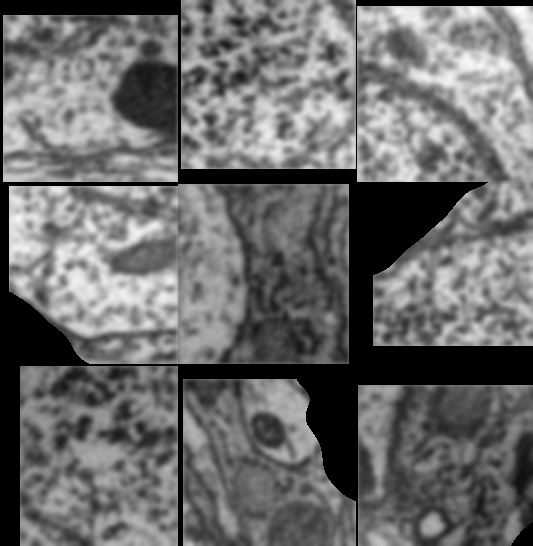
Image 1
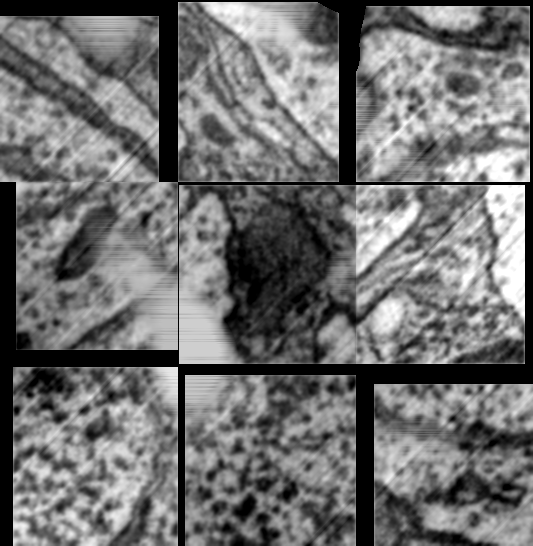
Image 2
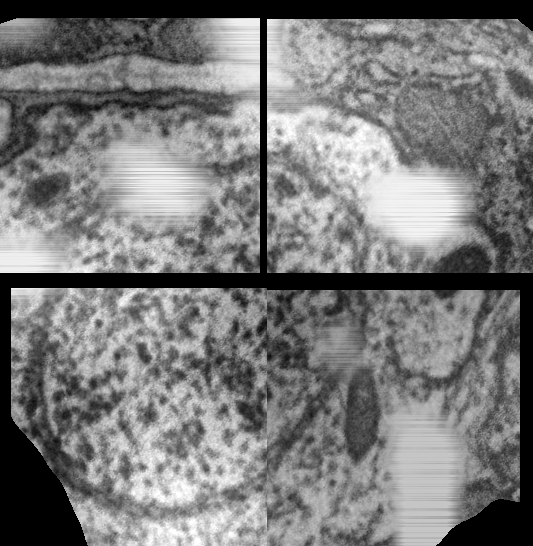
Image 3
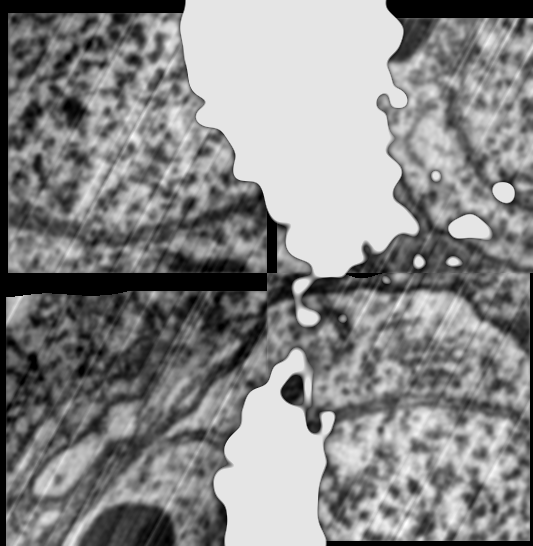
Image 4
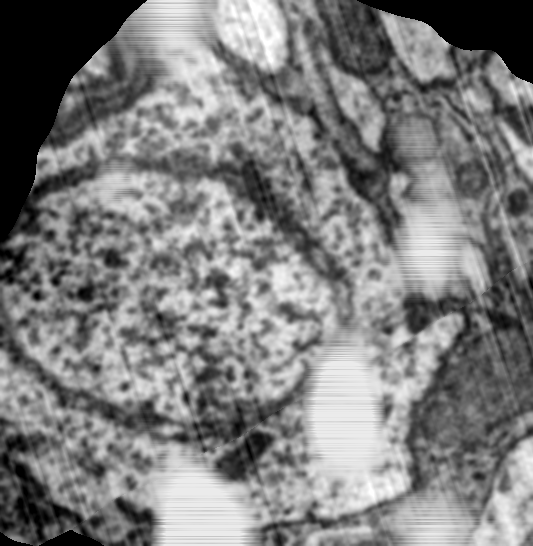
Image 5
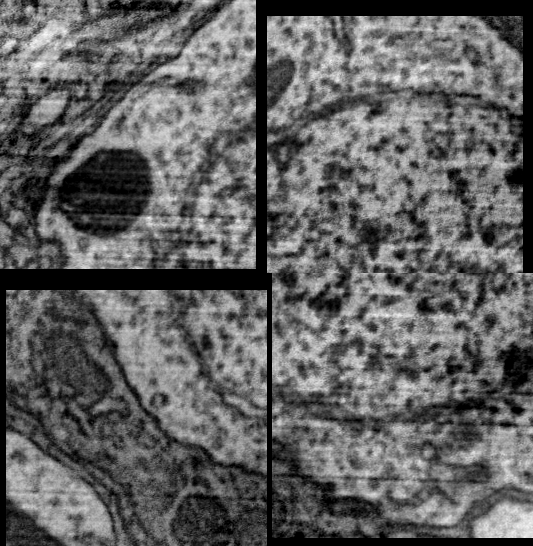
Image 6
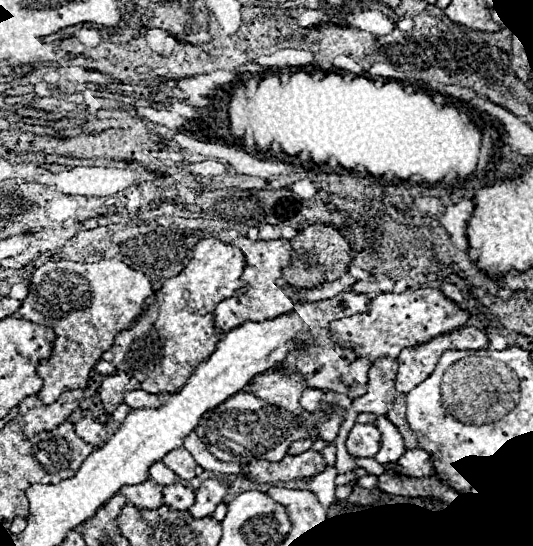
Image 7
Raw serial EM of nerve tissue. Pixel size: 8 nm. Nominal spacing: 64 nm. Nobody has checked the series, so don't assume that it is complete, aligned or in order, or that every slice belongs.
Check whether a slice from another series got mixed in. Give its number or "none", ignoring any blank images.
7

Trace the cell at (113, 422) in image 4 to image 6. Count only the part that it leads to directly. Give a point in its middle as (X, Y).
(46, 112)

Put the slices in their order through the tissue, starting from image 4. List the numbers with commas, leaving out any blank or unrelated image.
4, 6, 1, 3, 2, 5

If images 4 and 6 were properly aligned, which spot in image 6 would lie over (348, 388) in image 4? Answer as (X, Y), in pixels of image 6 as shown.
(340, 76)

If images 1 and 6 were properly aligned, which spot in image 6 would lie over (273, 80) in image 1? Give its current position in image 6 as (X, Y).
(277, 281)

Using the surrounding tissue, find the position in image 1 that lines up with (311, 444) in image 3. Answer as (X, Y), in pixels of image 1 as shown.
(118, 217)

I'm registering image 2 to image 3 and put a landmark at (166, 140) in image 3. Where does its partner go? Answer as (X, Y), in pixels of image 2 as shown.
(39, 120)

